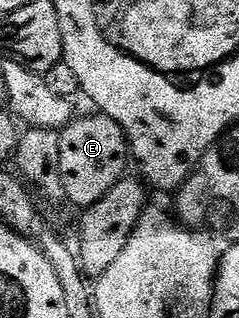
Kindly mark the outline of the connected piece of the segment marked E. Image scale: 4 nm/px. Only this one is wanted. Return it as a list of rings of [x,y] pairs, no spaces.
[[[94,113],[76,118],[64,127],[59,140],[61,141],[61,185],[66,202],[76,203],[79,209],[91,207],[113,185],[124,178],[129,160],[129,142],[127,133],[108,115]]]

